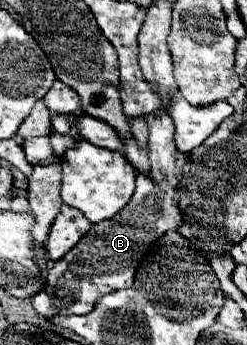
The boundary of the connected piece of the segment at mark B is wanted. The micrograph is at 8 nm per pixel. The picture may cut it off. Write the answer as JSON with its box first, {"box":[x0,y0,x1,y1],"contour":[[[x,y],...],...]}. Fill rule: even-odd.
{"box":[32,111,182,317],"contour":[[[164,111],[146,115],[146,121],[150,127],[148,147],[152,161],[152,177],[156,179],[138,175],[136,191],[130,203],[116,217],[94,225],[68,255],[64,255],[60,261],[50,265],[44,291],[32,297],[32,307],[38,315],[54,317],[54,315],[90,313],[98,297],[116,289],[124,289],[124,287],[128,289],[134,281],[134,269],[140,265],[144,253],[152,247],[152,243],[158,237],[162,237],[168,229],[180,227],[182,215],[178,211],[178,205],[172,201],[178,183],[176,163],[174,163],[176,161],[174,123]]]}

